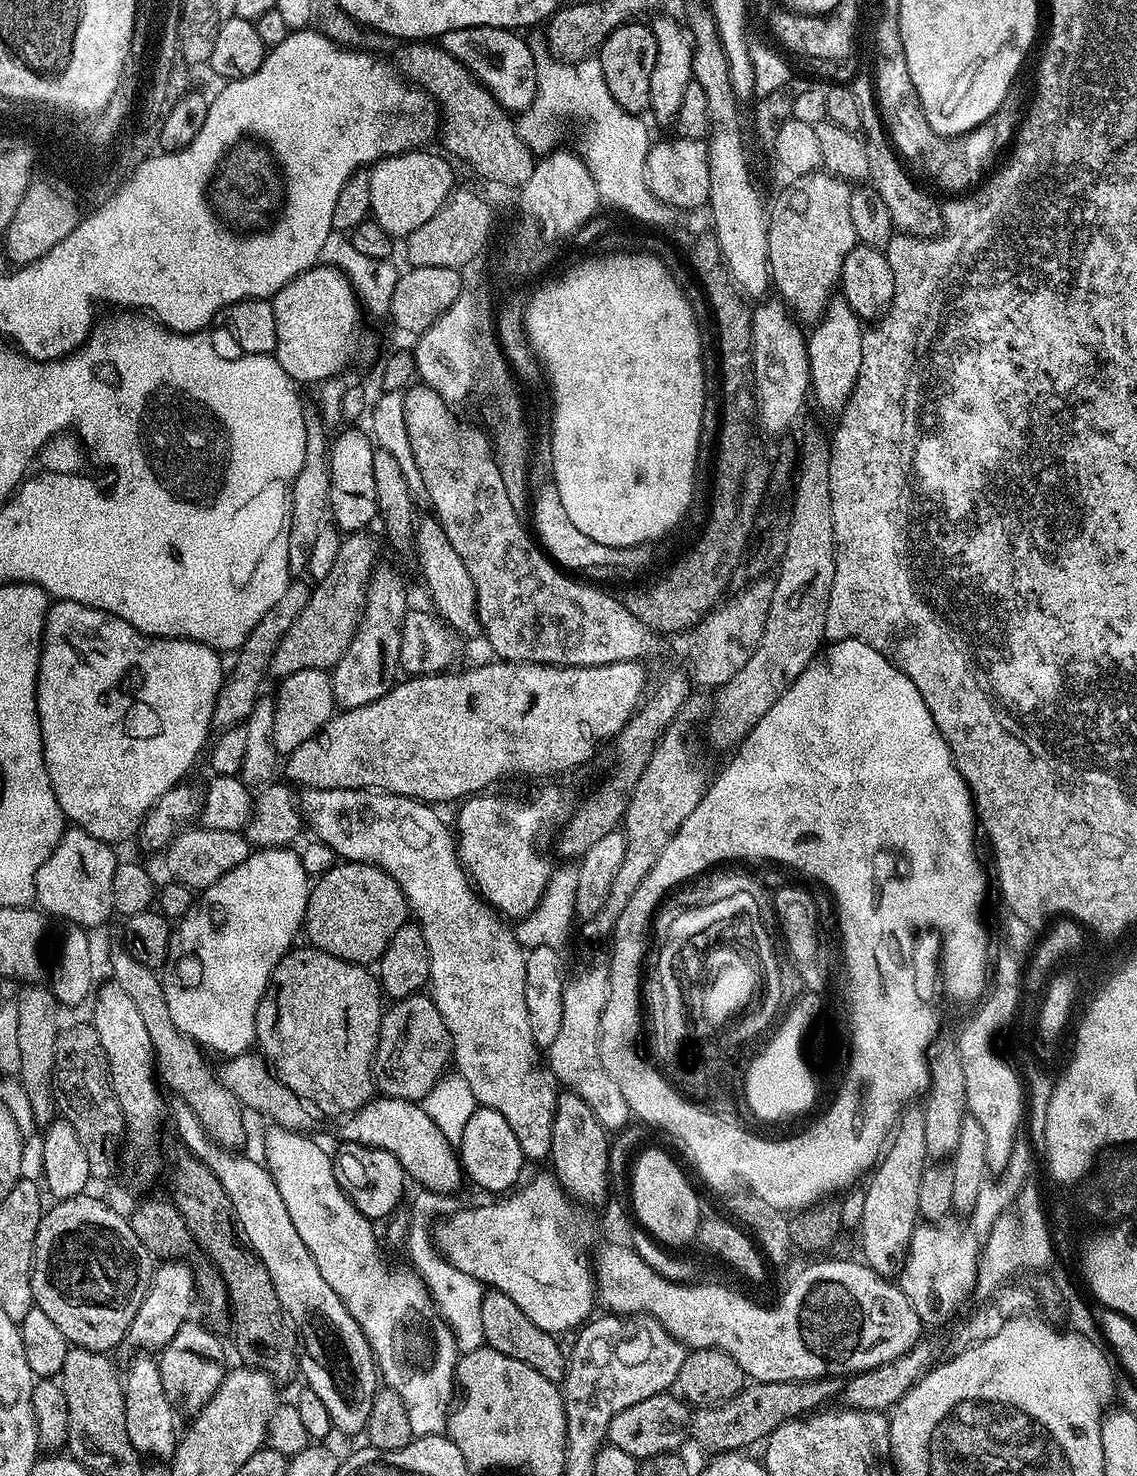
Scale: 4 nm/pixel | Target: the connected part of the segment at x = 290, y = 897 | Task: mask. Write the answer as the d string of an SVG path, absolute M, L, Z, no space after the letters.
M288 846L253 851L242 863L234 866L234 870L206 889L203 893L205 902L217 908L224 919L221 928L216 928L210 913L199 910L189 912L175 925L168 947L168 973L162 976L170 1018L174 1018L174 1026L178 1026L178 1030L193 1044L209 1053L217 1052L223 1058L243 1056L251 1049L248 1047L256 1044L256 1015L260 999L278 962L297 943L296 931L301 931L308 905L309 869L306 864L304 869L299 854L292 851L296 850Z

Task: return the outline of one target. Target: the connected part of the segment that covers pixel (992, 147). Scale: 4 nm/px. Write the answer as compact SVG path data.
M888 2L886 18L873 37L877 56L872 68L878 114L888 126L889 141L903 159L919 162L948 194L965 193L981 183L985 174L995 165L994 160L1000 148L1007 149L1011 145L1026 111L1028 89L1026 90L1022 82L1013 84L1012 90L1003 99L1002 106L986 122L980 123L974 130L962 136L952 139L939 137L925 118L925 112L921 110L920 99L913 79L910 78L909 66L904 60L896 36L896 25L896 2Z

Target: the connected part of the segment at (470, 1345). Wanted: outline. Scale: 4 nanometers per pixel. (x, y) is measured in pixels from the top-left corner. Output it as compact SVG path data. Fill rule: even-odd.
M416 1212L410 1216L410 1223L408 1226L408 1239L406 1241L406 1249L408 1248L408 1256L411 1267L414 1269L417 1276L423 1280L428 1293L432 1295L432 1303L436 1305L441 1316L444 1317L448 1327L452 1329L452 1333L456 1335L456 1343L461 1353L473 1352L479 1348L485 1347L484 1335L482 1334L482 1298L484 1297L486 1288L480 1281L473 1278L470 1274L466 1274L462 1270L458 1270L451 1264L450 1261L441 1256L440 1251L436 1248L434 1243L433 1233L430 1231L430 1224L428 1228L428 1216L424 1212Z

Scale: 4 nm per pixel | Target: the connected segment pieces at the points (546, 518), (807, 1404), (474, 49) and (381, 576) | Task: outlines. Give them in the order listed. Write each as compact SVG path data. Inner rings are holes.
M547 482L540 489L535 490L530 500L530 513L532 512L532 524L535 539L538 541L545 553L561 569L572 570L568 568L644 568L648 564L648 560L643 556L643 551L632 551L628 548L610 548L602 546L598 542L594 542L594 538L586 538L586 534L582 534L582 530L578 530L578 526L574 526L574 522L570 522L570 517L566 514L565 508L562 506L562 498L558 494L555 483Z
M823 1376L820 1380L783 1380L782 1382L753 1381L745 1388L730 1398L726 1403L699 1407L690 1418L690 1434L696 1438L697 1442L710 1449L710 1452L721 1451L741 1451L747 1449L746 1446L760 1440L763 1441L769 1433L773 1432L780 1424L786 1420L793 1420L803 1414L811 1414L824 1404L827 1400L832 1400L841 1395L844 1390L846 1380L842 1376Z
M478 27L448 31L439 37L439 45L476 77L505 111L512 114L531 109L536 97L535 53L515 31L504 28Z
M392 568L375 569L368 582L368 599L364 601L364 616L358 630L342 658L331 669L330 675L337 705L351 710L380 700L397 683L400 668L400 647L404 614L409 611L406 584Z

